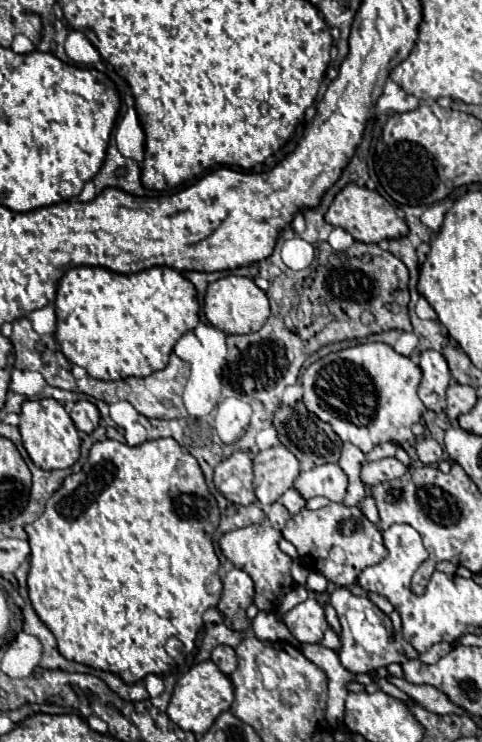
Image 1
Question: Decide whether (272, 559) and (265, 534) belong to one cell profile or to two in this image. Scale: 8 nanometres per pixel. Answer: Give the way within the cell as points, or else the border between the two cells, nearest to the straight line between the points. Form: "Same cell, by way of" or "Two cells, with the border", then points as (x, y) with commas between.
Same cell, by way of (266, 547)

